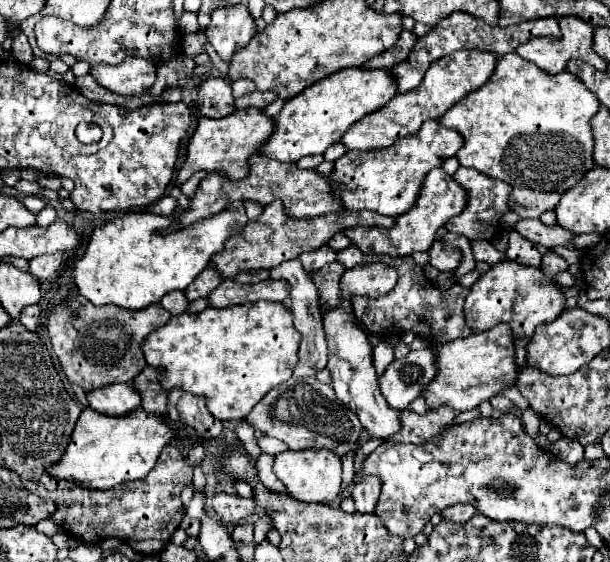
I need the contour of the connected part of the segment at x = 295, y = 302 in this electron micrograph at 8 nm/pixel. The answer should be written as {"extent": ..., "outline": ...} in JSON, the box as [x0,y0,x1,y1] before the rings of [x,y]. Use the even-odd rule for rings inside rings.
{"extent":[270,258,328,378],"outline":[[[298,258],[283,262],[270,270],[270,276],[274,280],[286,280],[290,284],[290,298],[292,298],[292,318],[294,328],[302,334],[300,348],[298,348],[298,364],[294,368],[296,378],[308,378],[316,376],[318,370],[324,370],[328,364],[328,348],[326,348],[326,336],[322,328],[322,316],[318,308],[318,290],[312,282],[312,278],[304,272],[304,268]]]}

